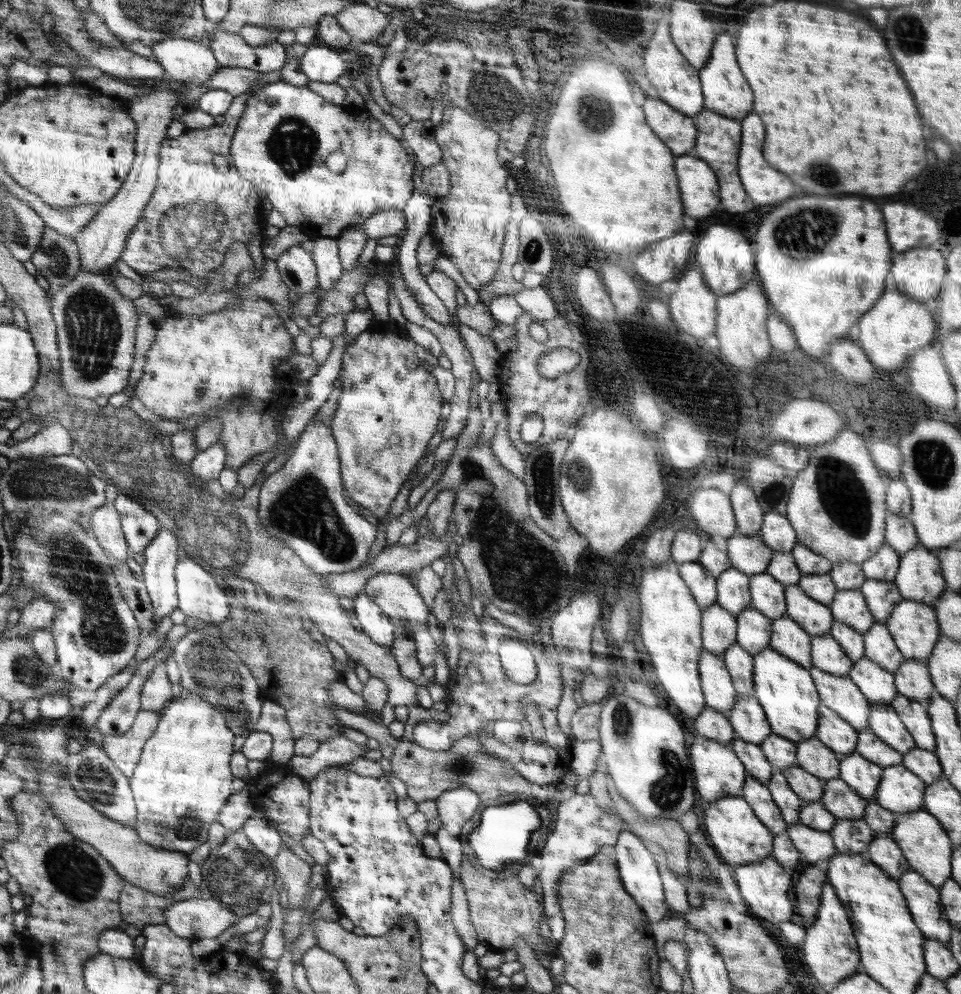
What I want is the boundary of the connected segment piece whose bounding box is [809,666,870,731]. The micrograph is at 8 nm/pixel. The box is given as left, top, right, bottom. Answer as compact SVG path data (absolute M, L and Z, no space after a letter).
M816 666L809 669L810 675L814 682L815 688L821 704L834 710L842 719L851 724L857 731L868 729L868 711L870 711L870 704L867 698L862 694L862 691L852 682L847 676L837 676L820 670Z

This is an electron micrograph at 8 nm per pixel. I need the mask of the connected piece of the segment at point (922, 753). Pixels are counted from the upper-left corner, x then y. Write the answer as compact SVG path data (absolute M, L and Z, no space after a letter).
M916 747L903 755L902 763L910 772L919 776L927 786L943 778L943 770L934 751Z

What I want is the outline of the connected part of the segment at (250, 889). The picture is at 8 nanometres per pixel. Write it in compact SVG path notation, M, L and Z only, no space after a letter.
M242 829L233 831L217 847L213 846L209 856L199 867L201 868L203 878L203 888L210 894L209 896L218 899L224 908L232 911L238 918L252 914L256 912L258 906L268 903L272 892L272 885L278 882L277 877L280 876L278 869L273 866L272 859L262 854L259 850L256 850Z

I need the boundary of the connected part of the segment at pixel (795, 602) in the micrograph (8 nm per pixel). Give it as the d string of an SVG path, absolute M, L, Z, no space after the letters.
M796 584L785 587L785 601L785 614L809 635L829 634L833 625L833 616L827 605L812 600Z

